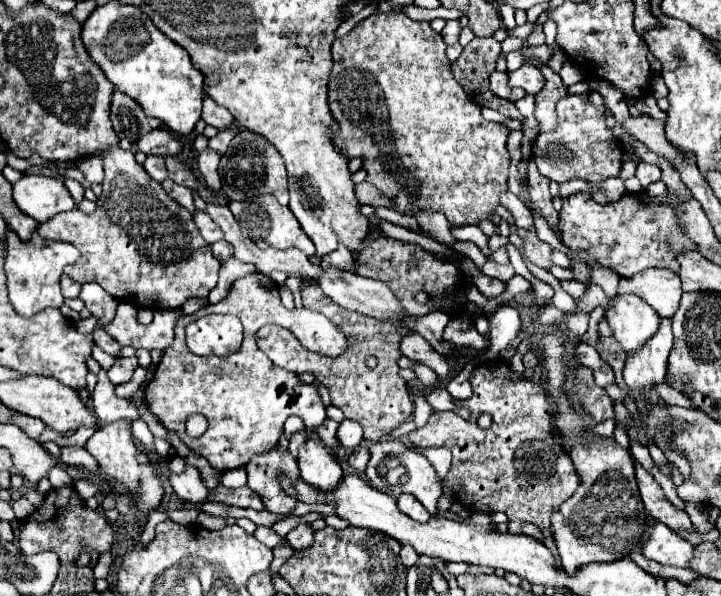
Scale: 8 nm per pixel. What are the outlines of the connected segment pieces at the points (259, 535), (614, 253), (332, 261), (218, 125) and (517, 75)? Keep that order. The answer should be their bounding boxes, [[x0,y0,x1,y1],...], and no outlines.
[[253,527,285,549],[559,164,695,277],[321,245,355,273],[203,97,233,129],[507,63,543,95]]

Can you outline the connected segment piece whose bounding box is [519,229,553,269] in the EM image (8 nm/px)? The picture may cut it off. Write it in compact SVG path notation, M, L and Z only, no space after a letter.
M519 229L519 235L523 237L525 241L525 259L543 267L543 269L549 269L551 267L551 247L543 241L537 239L535 233L525 233L523 229Z

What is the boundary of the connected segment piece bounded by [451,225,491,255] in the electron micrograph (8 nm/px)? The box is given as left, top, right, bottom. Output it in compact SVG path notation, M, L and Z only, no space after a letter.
M463 225L463 227L451 227L453 237L457 237L459 241L473 241L485 255L491 255L491 251L487 249L487 237L481 233L481 229L477 225Z

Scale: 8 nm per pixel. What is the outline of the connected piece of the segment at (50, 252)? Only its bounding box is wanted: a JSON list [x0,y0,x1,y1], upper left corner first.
[5,229,77,317]

